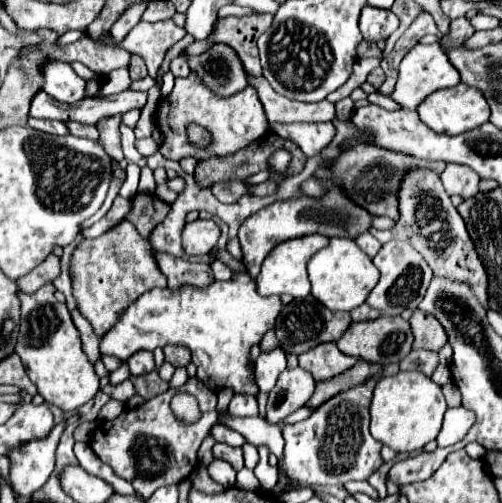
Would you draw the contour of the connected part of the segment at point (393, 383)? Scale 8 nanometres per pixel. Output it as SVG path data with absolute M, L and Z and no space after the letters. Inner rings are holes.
M398 372L394 376L384 376L378 380L370 404L370 434L394 452L416 452L430 440L436 440L442 428L444 412L446 400L440 386L432 382L432 378L420 372Z

